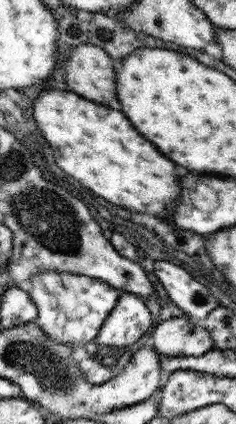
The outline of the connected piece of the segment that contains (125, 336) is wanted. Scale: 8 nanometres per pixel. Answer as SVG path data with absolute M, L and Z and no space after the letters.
M121 292L116 306L96 335L97 344L111 347L115 352L128 350L154 328L152 313L154 311L149 309L144 298L132 292Z

